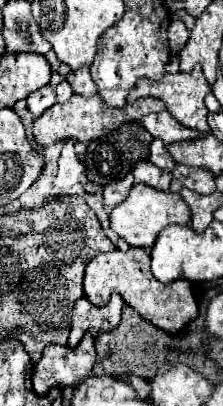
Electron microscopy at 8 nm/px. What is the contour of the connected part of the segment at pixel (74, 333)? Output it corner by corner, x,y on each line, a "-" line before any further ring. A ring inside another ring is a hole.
116,293
112,295
112,299
106,307
94,307
86,297
82,297
76,303
76,309
72,315
72,329
70,329
68,345
74,349
86,331
100,333
100,331
116,329
116,323
120,323
122,307
124,307
124,301

